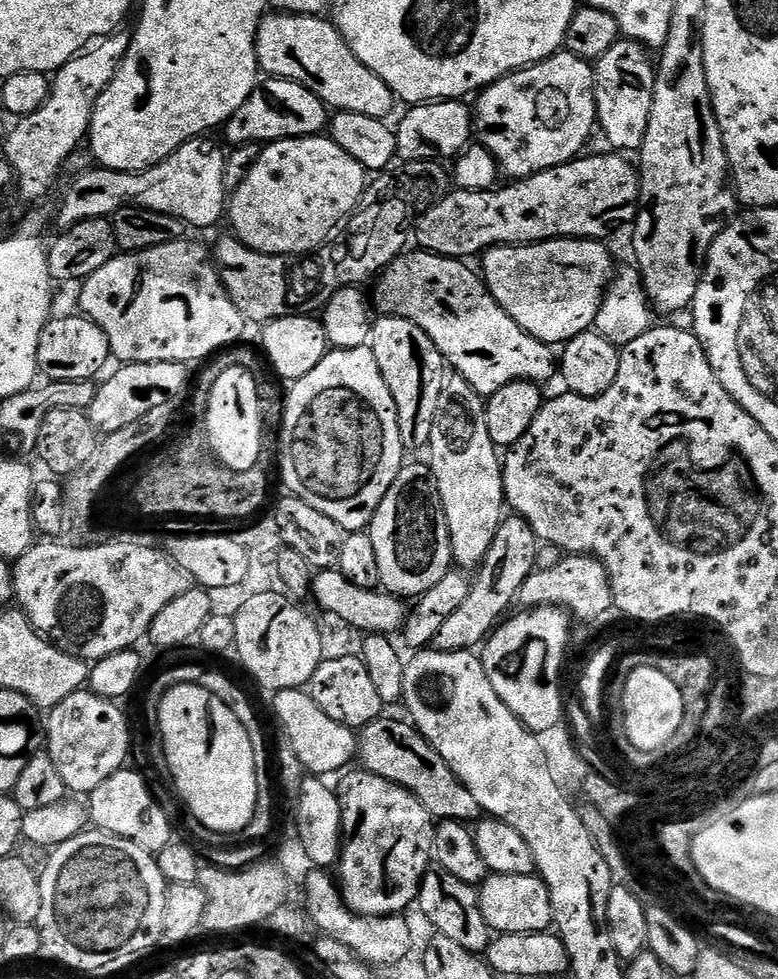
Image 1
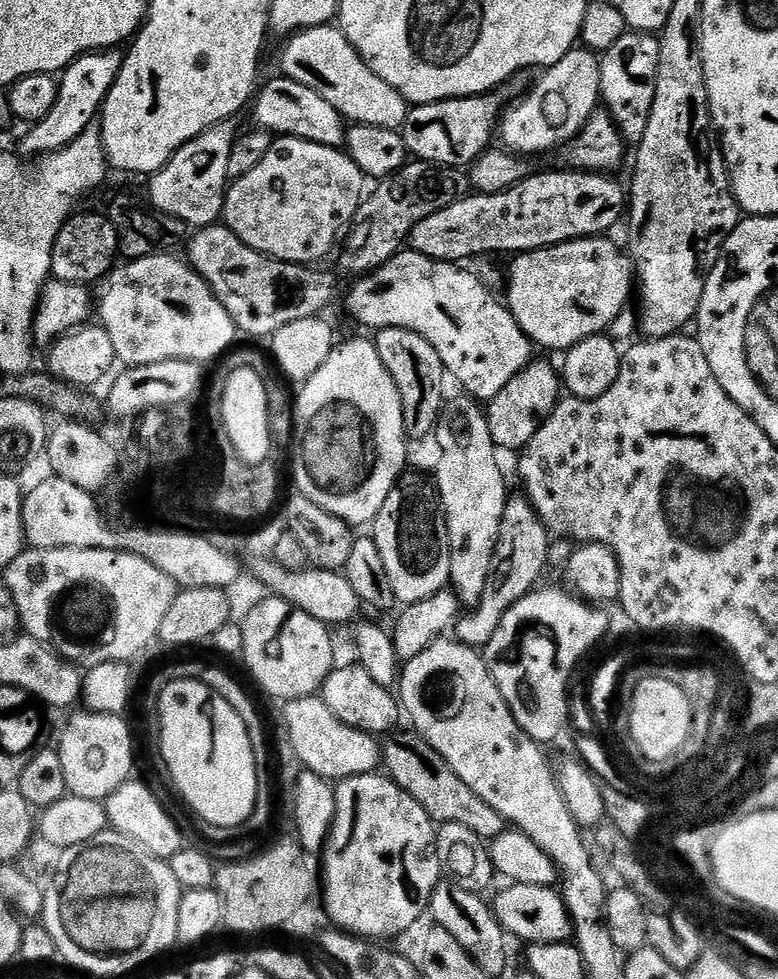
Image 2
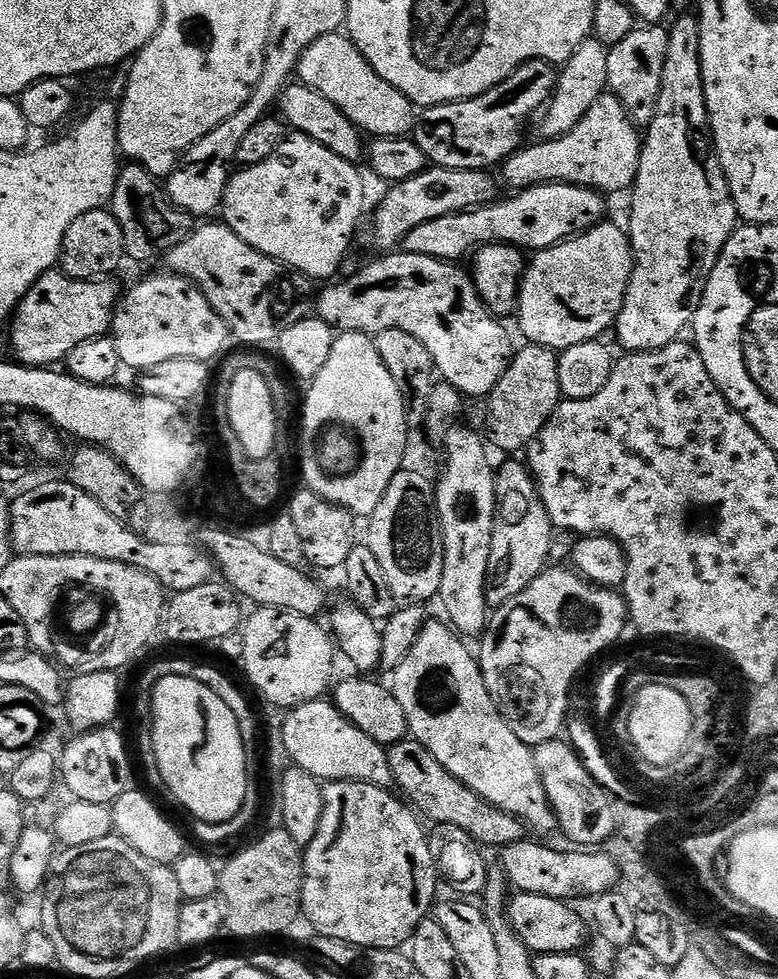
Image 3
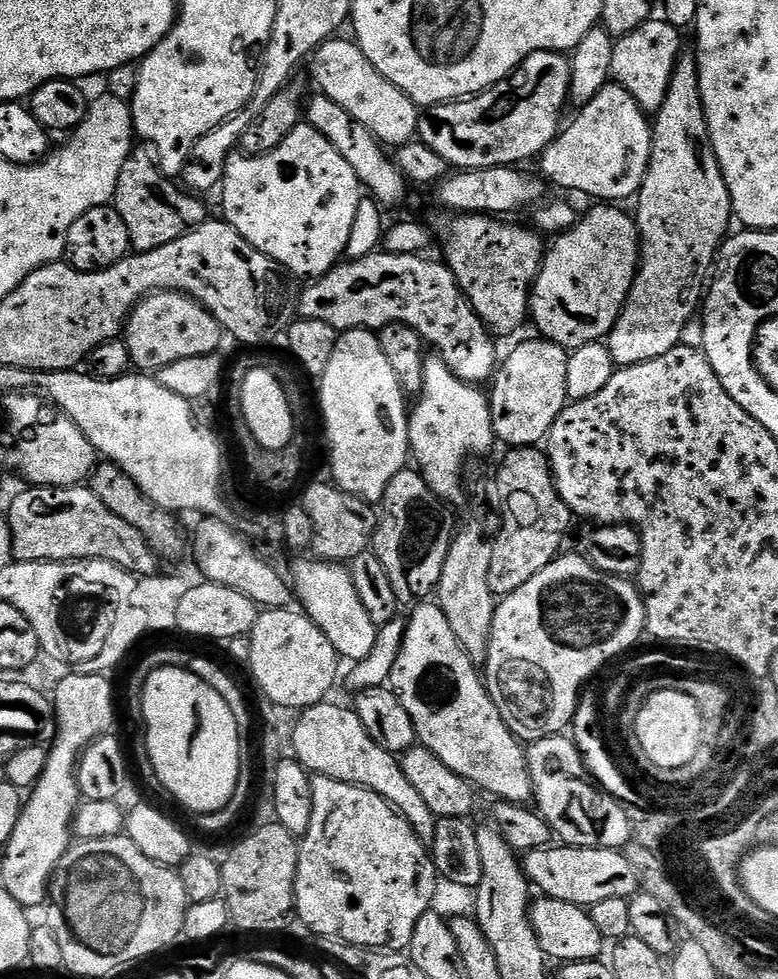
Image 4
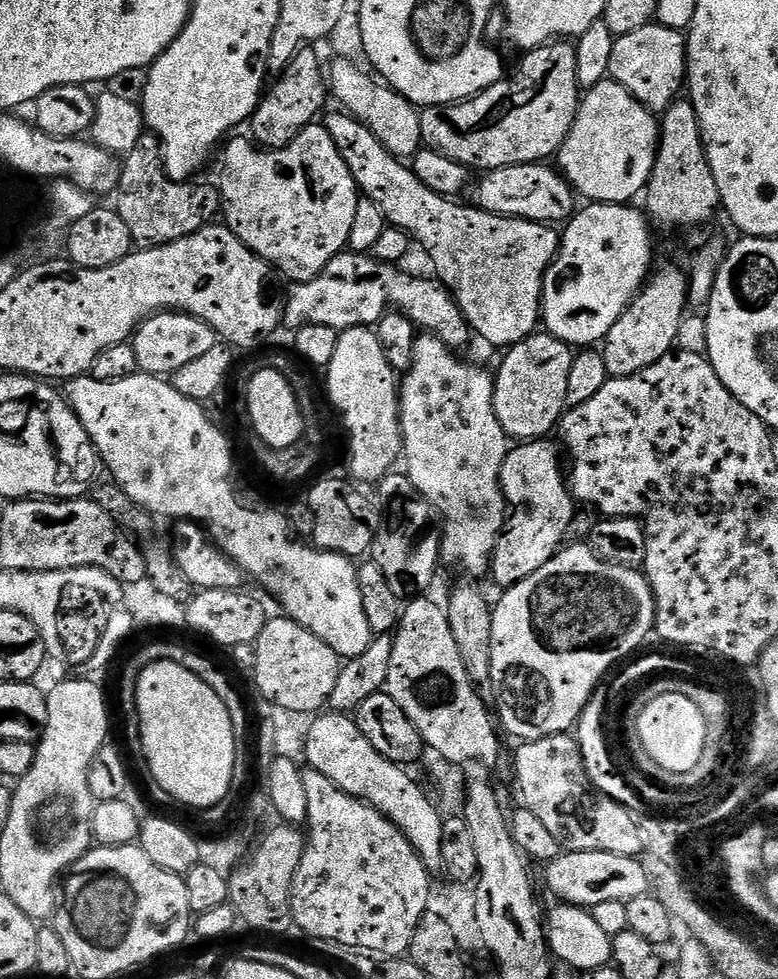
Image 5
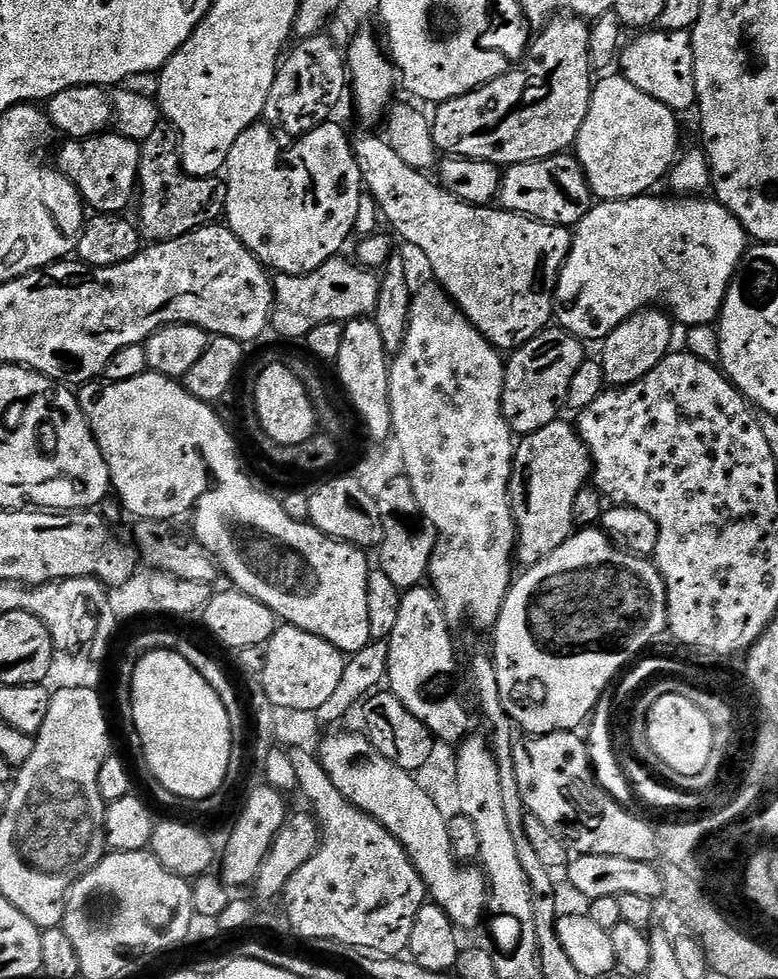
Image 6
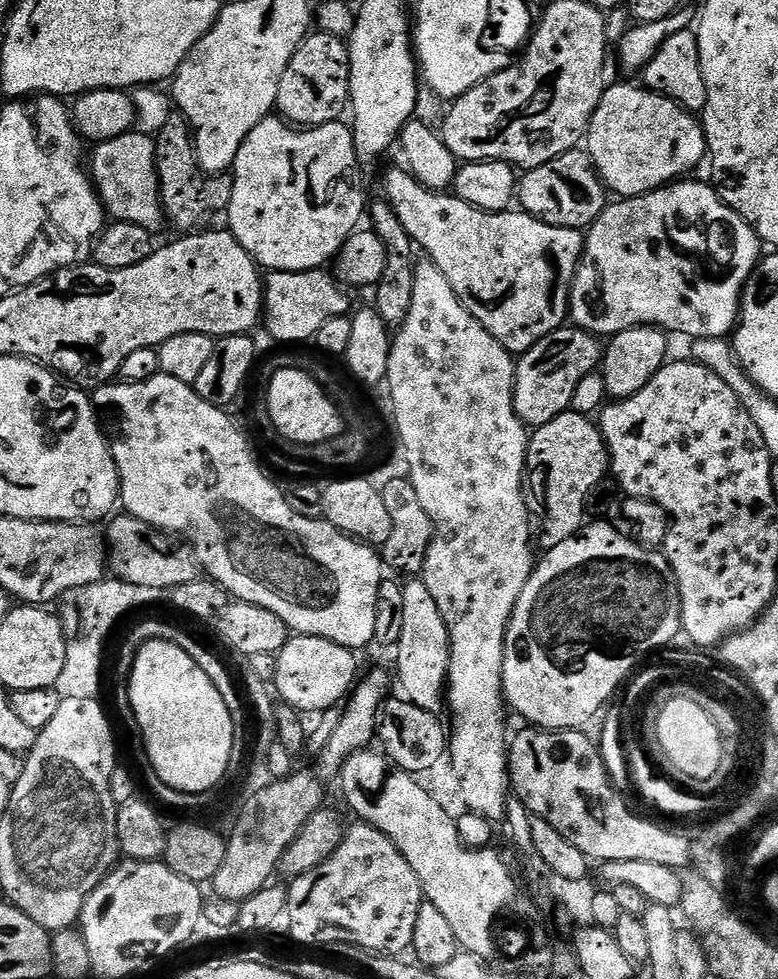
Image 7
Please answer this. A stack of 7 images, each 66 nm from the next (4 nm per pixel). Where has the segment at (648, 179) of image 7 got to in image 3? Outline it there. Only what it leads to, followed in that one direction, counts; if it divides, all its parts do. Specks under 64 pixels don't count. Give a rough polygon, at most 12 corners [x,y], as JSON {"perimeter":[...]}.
{"perimeter":[[605,94],[561,136],[502,163],[512,190],[627,193],[642,132]]}

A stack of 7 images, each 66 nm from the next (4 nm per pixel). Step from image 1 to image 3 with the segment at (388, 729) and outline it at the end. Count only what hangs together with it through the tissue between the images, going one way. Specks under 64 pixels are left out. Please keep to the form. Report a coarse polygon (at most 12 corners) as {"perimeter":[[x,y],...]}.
{"perimeter":[[426,746],[388,748],[399,791],[433,825],[488,850],[525,839],[523,820],[454,778]]}

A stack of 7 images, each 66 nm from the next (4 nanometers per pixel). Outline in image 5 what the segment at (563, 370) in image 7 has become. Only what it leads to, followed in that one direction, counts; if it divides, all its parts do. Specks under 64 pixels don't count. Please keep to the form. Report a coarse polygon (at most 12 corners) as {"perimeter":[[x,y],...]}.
{"perimeter":[[540,330],[503,353],[494,408],[516,442],[569,407],[573,345]]}

